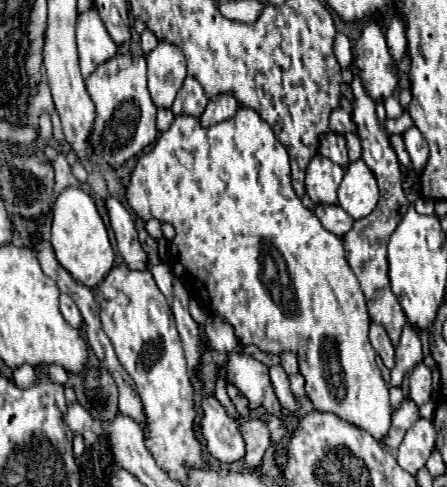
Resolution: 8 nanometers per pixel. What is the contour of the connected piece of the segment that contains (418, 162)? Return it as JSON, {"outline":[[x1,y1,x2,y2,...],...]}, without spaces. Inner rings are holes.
{"outline":[[410,127,402,133,404,139,404,147,410,155,410,161,414,165,414,169,420,173,424,169,424,163,428,161,428,143,422,137,422,133,418,131,418,127]]}

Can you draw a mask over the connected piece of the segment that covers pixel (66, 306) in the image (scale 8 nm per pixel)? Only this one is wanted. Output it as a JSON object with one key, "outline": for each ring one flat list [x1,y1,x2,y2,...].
{"outline":[[62,293,62,295,60,295,60,311,62,311,64,319,66,319,74,329,80,329,80,325,82,325,80,309,78,309,78,307,76,307,76,303,72,301,72,297,70,297,70,295,66,295,66,293]]}

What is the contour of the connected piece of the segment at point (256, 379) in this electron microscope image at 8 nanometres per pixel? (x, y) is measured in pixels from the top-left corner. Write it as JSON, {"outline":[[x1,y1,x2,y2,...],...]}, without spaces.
{"outline":[[232,353,226,367,226,379,232,381,242,395,250,399,250,407,262,405,274,417,280,415,280,403,268,379,268,367,246,353]]}

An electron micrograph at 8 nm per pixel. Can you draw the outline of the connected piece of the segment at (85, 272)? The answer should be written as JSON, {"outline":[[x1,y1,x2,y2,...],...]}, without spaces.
{"outline":[[78,187,64,189,52,207,52,235,50,243,56,251,58,261,62,267,82,285,96,287,104,275,114,265,114,249,108,239,108,231,104,227,102,217,96,211,96,205,88,193,84,193]]}

